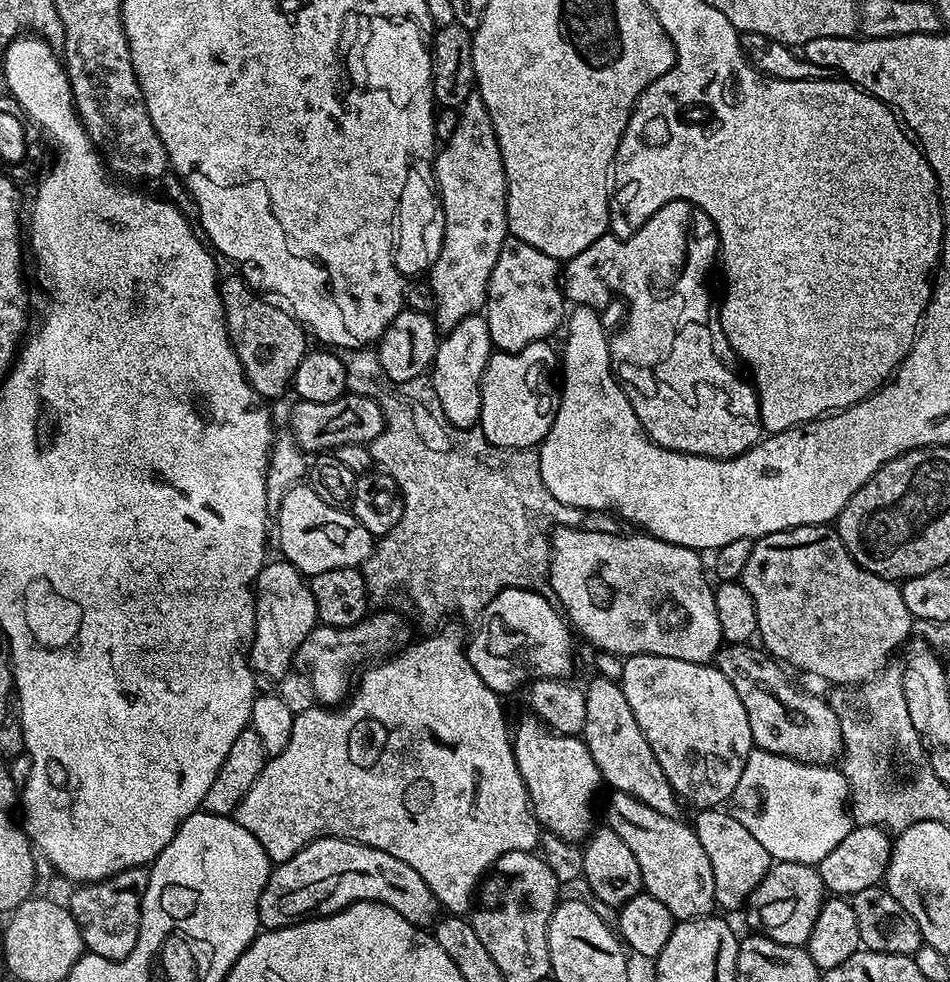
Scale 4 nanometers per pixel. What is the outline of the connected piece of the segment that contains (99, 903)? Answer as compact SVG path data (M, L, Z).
M142 867L122 870L105 880L71 889L72 897L66 900L66 906L72 911L74 922L78 922L82 942L91 955L121 960L130 954L130 950L134 950L134 942L138 942L142 898L147 885L148 868Z

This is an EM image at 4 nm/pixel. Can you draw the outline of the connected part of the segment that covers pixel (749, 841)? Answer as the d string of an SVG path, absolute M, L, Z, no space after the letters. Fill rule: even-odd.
M719 807L701 808L695 813L694 827L698 842L702 842L702 850L706 850L706 858L710 858L710 866L714 870L714 894L717 905L721 909L732 912L735 908L743 909L747 905L752 892L766 878L774 863L772 855L758 843L758 838L738 822L731 811L725 812Z

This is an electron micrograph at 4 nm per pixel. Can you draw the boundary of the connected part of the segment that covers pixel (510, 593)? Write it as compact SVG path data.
M525 588L502 590L486 606L478 627L472 645L466 648L468 660L478 670L478 678L497 694L523 689L534 680L559 680L573 675L573 633L561 609L545 593Z

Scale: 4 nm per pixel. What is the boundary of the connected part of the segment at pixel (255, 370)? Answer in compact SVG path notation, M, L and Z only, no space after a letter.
M238 274L224 278L220 283L220 297L222 298L224 320L228 336L235 346L235 352L242 362L248 384L265 400L280 397L286 390L289 391L293 374L296 373L304 354L308 350L303 325L287 309L276 305L273 301L262 297L255 289L249 287Z

